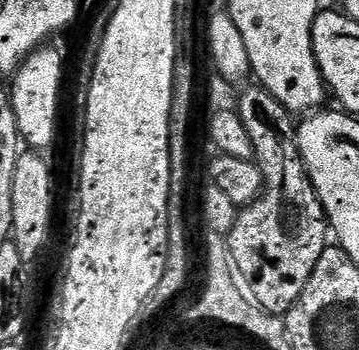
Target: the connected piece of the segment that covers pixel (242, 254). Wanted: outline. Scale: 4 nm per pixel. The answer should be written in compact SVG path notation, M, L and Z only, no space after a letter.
M251 84L247 88L239 98L237 113L241 116L241 124L245 124L245 132L249 132L249 140L253 143L253 161L263 177L263 190L258 198L254 198L236 213L231 233L226 235L227 247L236 271L245 283L248 295L255 299L261 309L269 311L270 314L286 316L289 308L297 304L301 292L305 292L305 284L309 284L309 276L313 276L313 268L317 268L321 252L328 248L329 223L321 200L309 180L307 170L303 167L296 119L291 111L285 108L285 104L281 104L281 100L274 98L262 86Z

